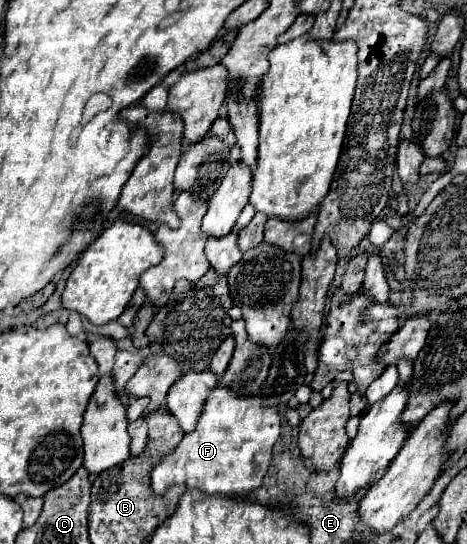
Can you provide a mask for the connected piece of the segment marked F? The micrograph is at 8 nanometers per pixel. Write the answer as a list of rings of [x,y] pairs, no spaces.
[[[215,388],[207,398],[197,428],[185,434],[173,454],[165,456],[153,468],[151,490],[161,496],[167,488],[185,484],[187,488],[199,488],[209,496],[221,494],[245,498],[249,492],[261,488],[279,430],[281,416],[277,408],[265,408],[257,396],[243,398],[231,390]]]

